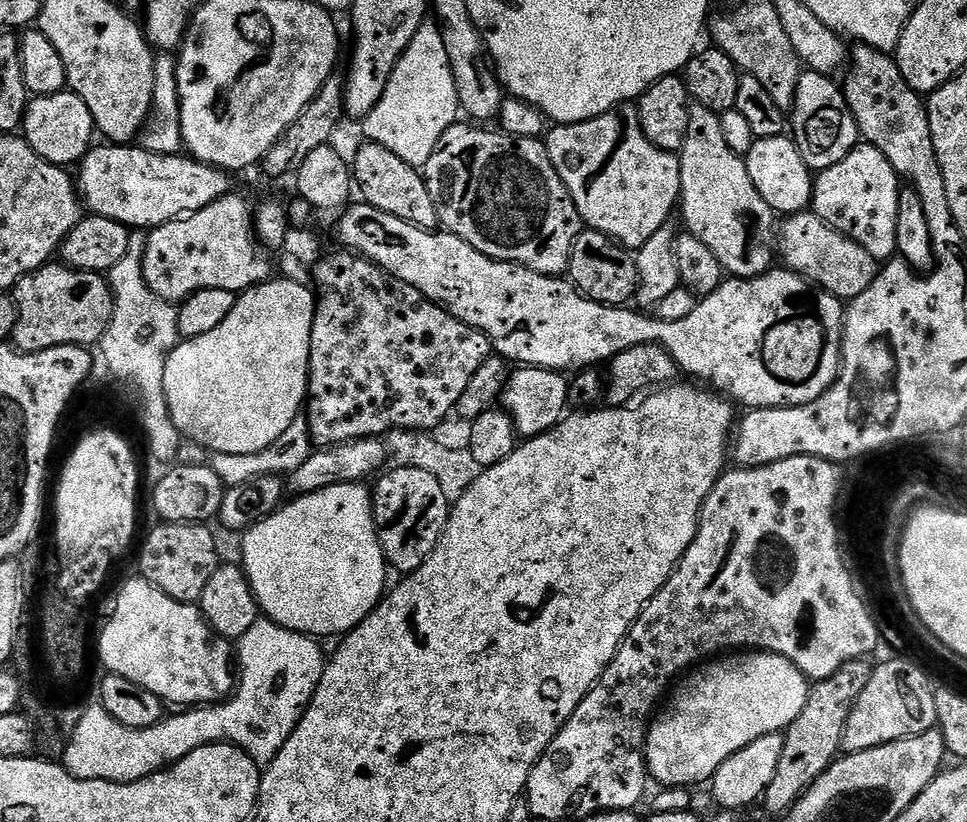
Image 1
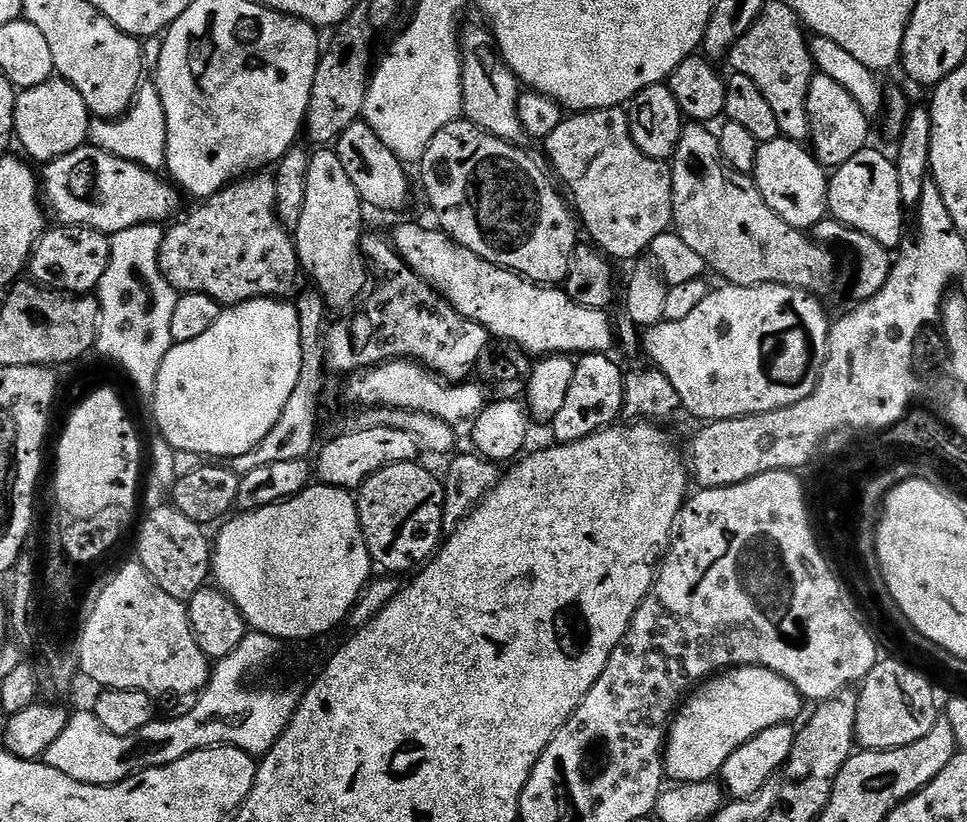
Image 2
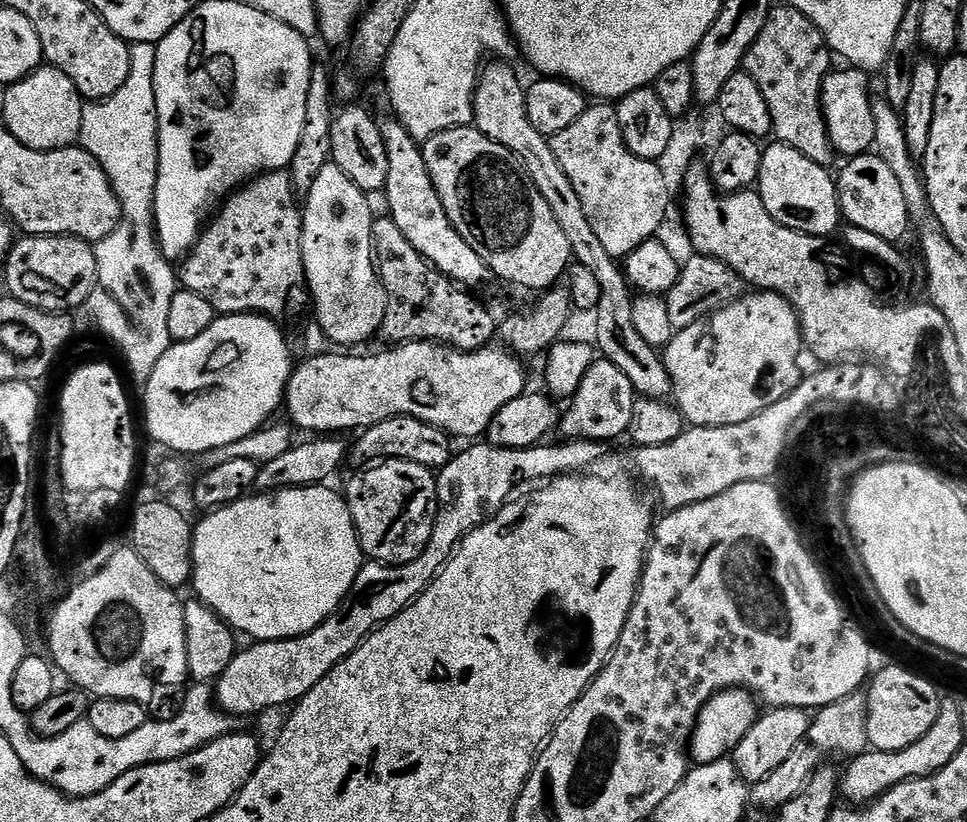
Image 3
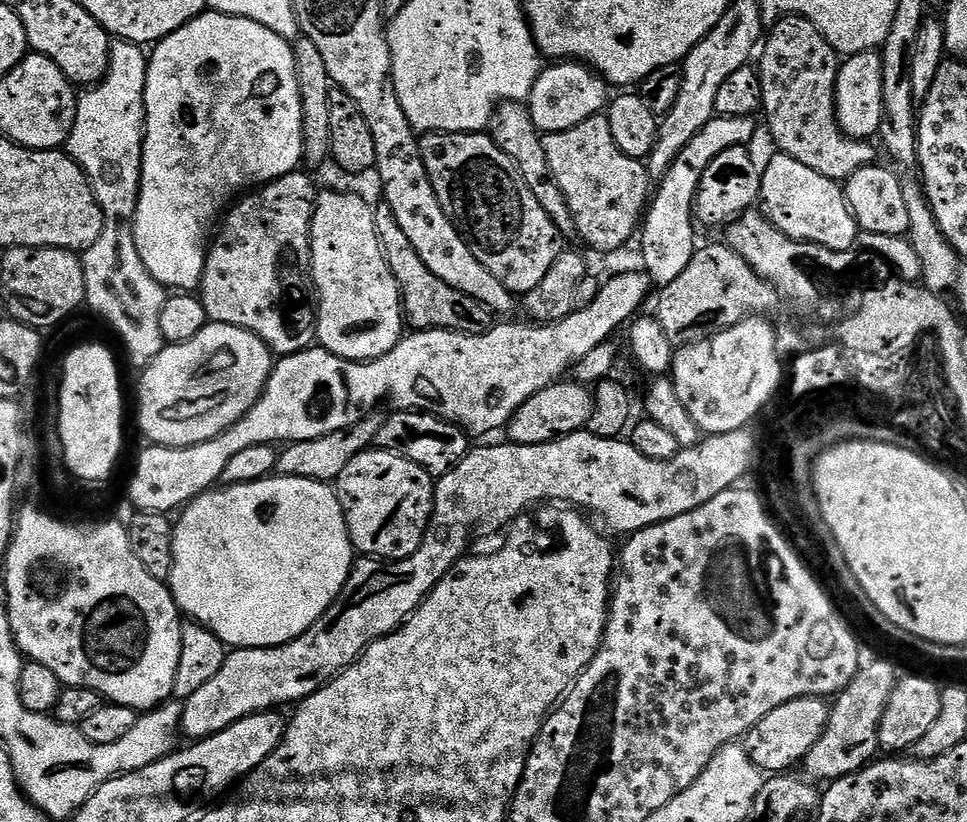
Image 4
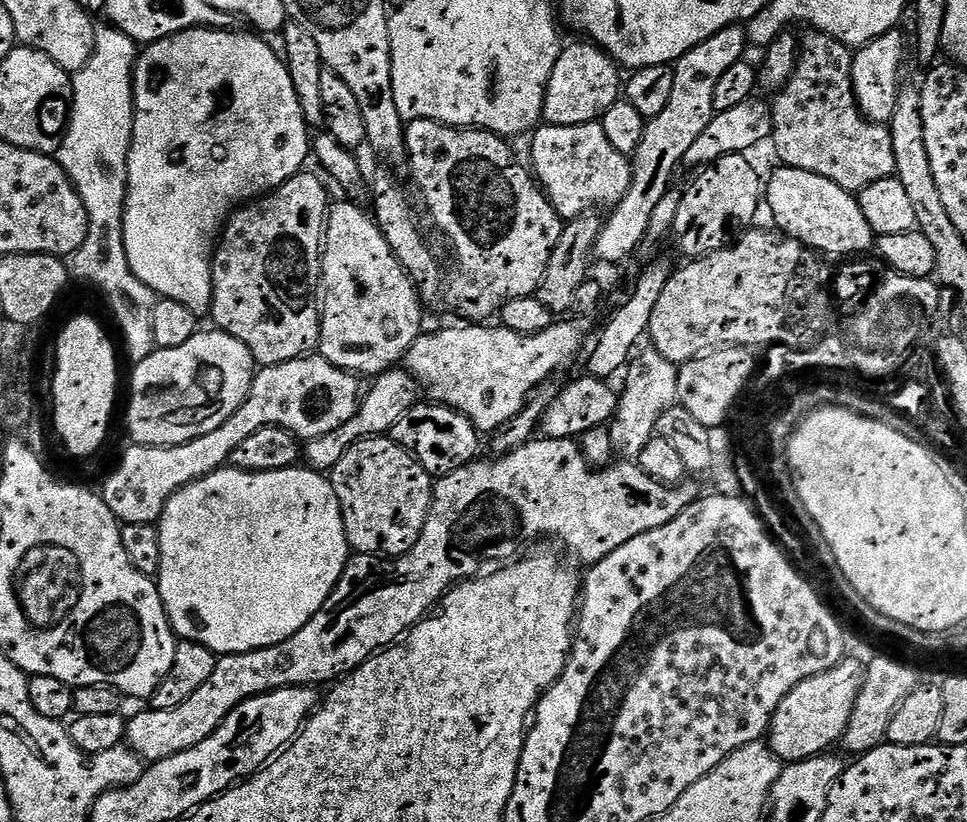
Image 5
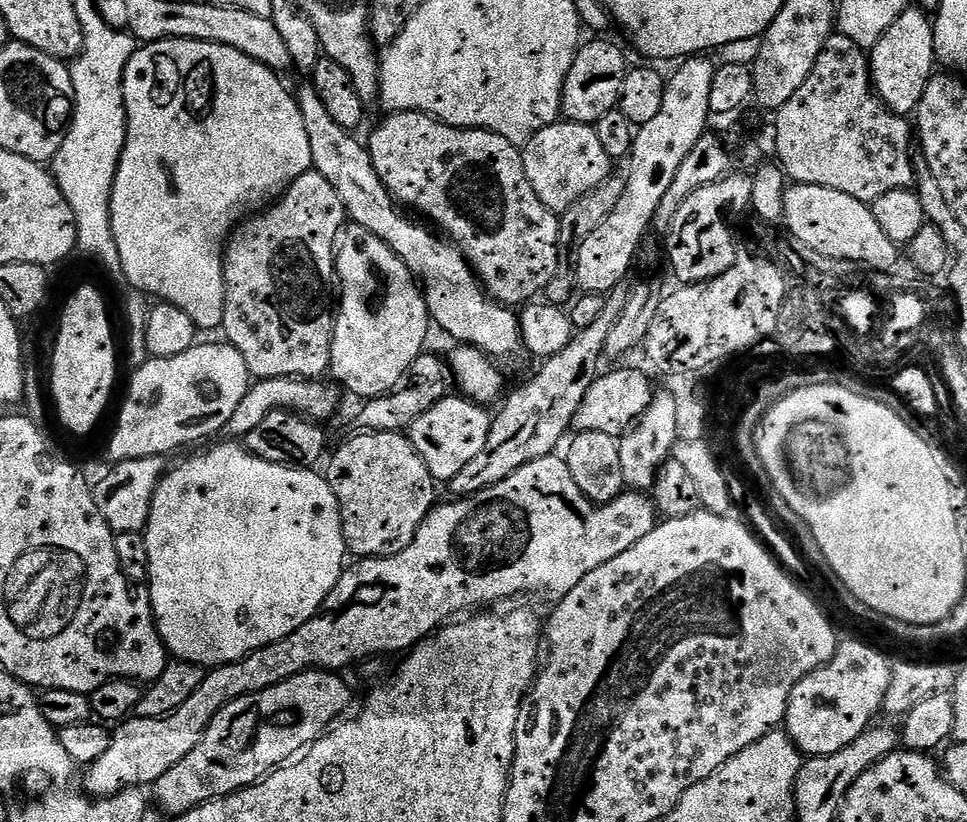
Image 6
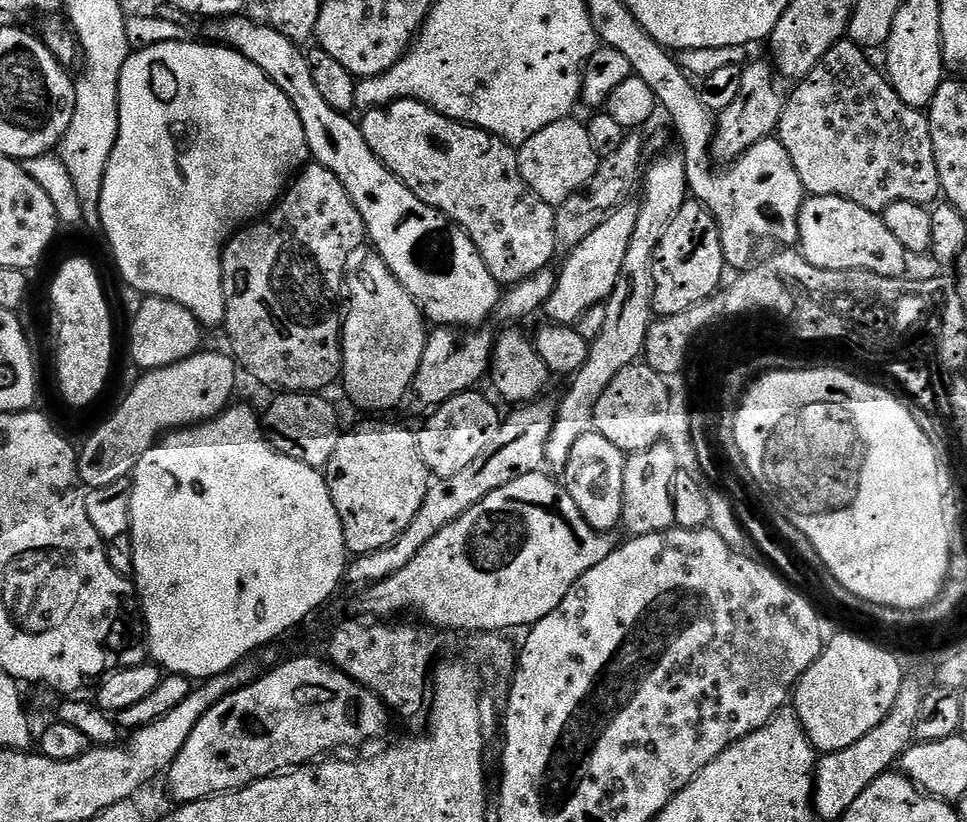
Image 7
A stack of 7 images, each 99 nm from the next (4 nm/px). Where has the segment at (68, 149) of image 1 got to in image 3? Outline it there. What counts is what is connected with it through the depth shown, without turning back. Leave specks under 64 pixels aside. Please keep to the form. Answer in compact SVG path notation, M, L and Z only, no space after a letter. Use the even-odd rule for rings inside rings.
M41 66L22 78L17 84L7 85L4 92L3 127L18 142L28 148L53 152L59 148L71 148L79 141L82 130L82 110L85 101L80 91L62 74L62 70L51 66Z

